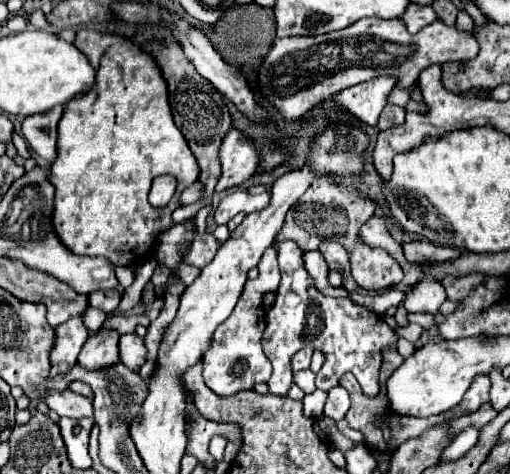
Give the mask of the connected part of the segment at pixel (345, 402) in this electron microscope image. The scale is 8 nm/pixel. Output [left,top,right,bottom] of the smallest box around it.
[324,386,350,422]

